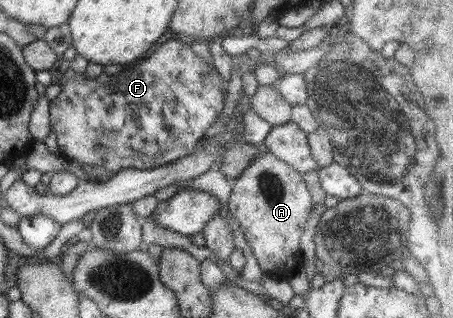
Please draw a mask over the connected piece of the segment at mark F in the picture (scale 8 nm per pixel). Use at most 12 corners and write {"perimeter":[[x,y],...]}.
{"perimeter":[[169,38],[49,101],[61,156],[114,175],[193,153],[215,65]]}

